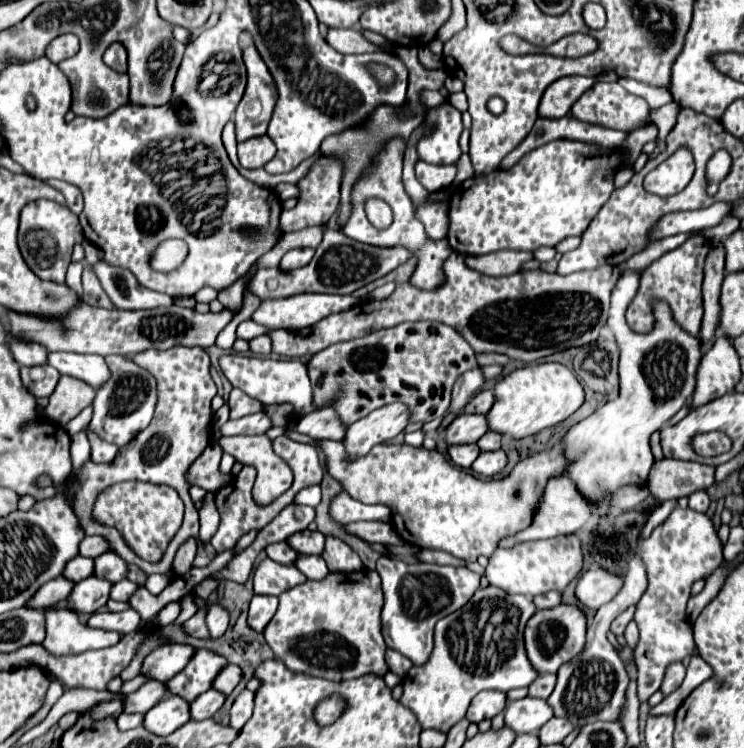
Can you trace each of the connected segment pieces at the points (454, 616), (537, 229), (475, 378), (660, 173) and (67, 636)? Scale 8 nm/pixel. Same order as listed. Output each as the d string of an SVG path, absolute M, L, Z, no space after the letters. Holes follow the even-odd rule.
M496 586L478 588L466 606L438 620L434 630L434 650L424 666L412 666L402 682L402 698L398 700L414 712L422 728L448 732L466 716L472 698L482 690L508 692L512 688L528 688L536 680L524 652L524 626L536 612L528 596L508 596ZM496 610L502 610L502 620Z
M554 140L548 142L532 152L528 152L518 164L514 164L508 170L494 170L490 174L482 176L472 176L468 178L464 184L460 184L452 196L450 196L450 230L448 230L448 242L450 246L460 252L460 254L490 254L490 252L498 252L498 250L536 250L540 246L556 246L560 240L568 238L568 236L580 236L588 224L592 222L592 218L598 214L598 210L606 204L606 200L610 198L612 190L614 190L614 176L620 170L620 166L624 164L626 156L624 150L620 148L604 148L598 144L588 144L588 142L580 142L580 140Z
M474 368L466 374L462 374L456 384L454 384L454 390L452 390L452 404L450 404L450 412L452 414L462 414L464 412L464 406L468 404L468 400L476 394L476 390L480 390L484 384L484 378L482 378L482 372L480 368Z
M688 149L676 150L666 162L662 162L656 170L652 170L644 178L644 188L658 196L678 194L686 188L694 174L694 160Z
M46 608L44 648L54 656L80 654L94 648L108 648L120 640L118 632L88 628L78 622L70 608Z

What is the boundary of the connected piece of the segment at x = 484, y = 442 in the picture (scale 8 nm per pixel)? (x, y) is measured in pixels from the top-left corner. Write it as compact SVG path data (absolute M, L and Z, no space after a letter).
M486 432L478 440L478 446L480 446L480 450L498 450L500 448L500 440L502 440L502 436L498 432Z

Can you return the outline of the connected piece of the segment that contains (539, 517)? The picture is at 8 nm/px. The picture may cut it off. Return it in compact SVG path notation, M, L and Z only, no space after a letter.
M554 476L552 480L548 480L544 488L544 496L540 498L540 504L536 504L536 512L534 512L534 520L530 528L520 532L514 538L514 542L546 540L546 538L556 538L562 534L574 534L590 516L592 516L592 506L578 494L572 480L566 476Z

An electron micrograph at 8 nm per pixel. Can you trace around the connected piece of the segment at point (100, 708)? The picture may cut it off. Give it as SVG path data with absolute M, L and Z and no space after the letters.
M104 700L102 704L98 704L92 712L94 718L102 718L102 716L110 716L110 714L120 714L124 712L124 704L122 700Z

